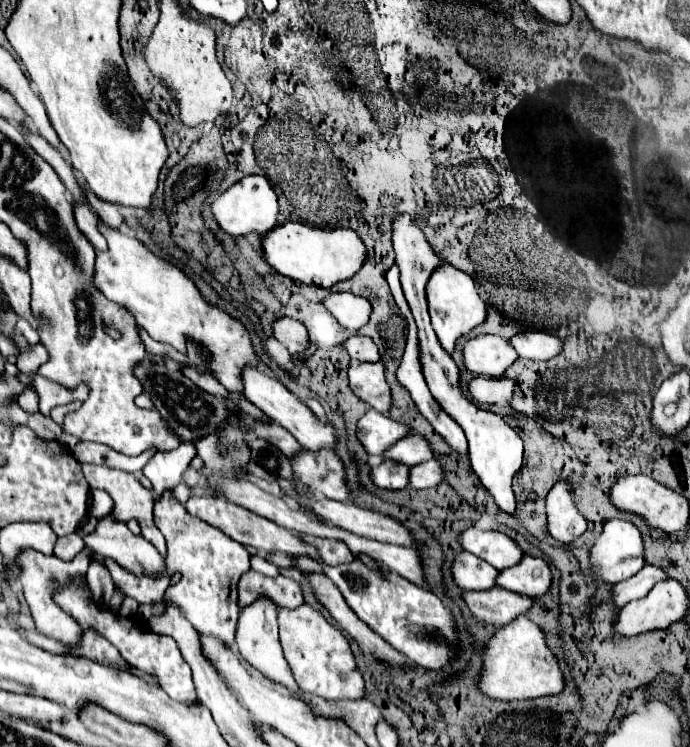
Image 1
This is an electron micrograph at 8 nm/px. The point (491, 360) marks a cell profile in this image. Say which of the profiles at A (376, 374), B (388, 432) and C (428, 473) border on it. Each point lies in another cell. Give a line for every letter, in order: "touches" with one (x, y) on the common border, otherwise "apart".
A: apart
B: apart
C: apart

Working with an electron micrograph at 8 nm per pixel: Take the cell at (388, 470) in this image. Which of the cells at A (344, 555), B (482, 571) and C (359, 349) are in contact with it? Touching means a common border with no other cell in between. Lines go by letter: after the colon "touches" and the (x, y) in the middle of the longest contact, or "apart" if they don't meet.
A: apart
B: apart
C: apart

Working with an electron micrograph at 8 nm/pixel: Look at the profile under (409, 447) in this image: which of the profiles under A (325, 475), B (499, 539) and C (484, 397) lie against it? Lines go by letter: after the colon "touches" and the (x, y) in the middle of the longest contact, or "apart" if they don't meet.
A: apart
B: apart
C: apart

